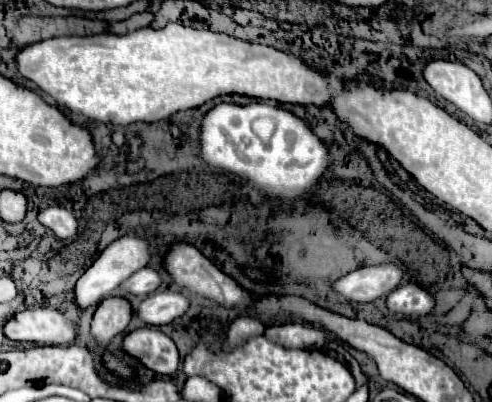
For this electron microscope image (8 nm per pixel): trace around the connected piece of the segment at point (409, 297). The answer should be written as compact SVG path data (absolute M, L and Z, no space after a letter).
M407 283L397 287L385 301L387 309L395 317L421 317L433 309L431 295L415 283Z

